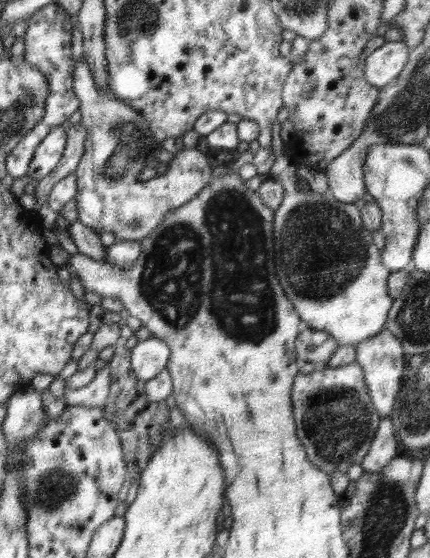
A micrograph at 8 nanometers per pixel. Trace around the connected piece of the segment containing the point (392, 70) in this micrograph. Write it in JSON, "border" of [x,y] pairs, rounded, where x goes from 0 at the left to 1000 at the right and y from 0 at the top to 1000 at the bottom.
{"border":[[[935,72],[902,73],[851,100],[849,142],[884,161],[923,142],[958,91]]]}

